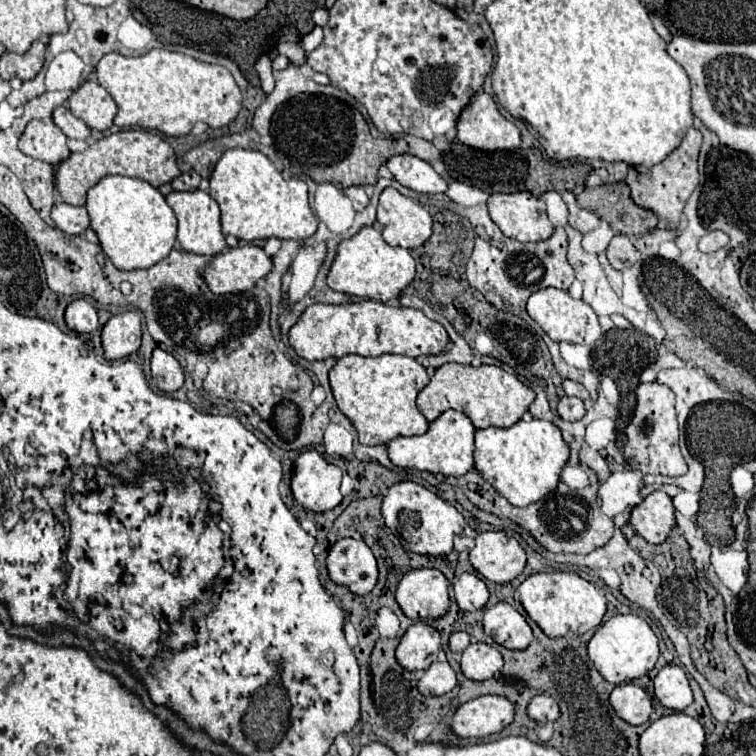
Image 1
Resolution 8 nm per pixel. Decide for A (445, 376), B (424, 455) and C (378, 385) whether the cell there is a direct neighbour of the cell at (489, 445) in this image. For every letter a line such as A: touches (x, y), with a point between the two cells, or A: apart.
A: touches (503, 427)
B: touches (474, 449)
C: apart

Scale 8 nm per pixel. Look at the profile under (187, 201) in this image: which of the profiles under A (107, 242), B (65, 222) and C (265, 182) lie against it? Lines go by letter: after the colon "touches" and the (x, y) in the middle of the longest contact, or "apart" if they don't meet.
A: touches (175, 217)
B: apart
C: touches (219, 209)

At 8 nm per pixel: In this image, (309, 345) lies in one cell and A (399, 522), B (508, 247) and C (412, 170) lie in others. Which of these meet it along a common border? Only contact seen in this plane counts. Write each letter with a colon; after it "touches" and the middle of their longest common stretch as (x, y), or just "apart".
A: apart
B: apart
C: apart

